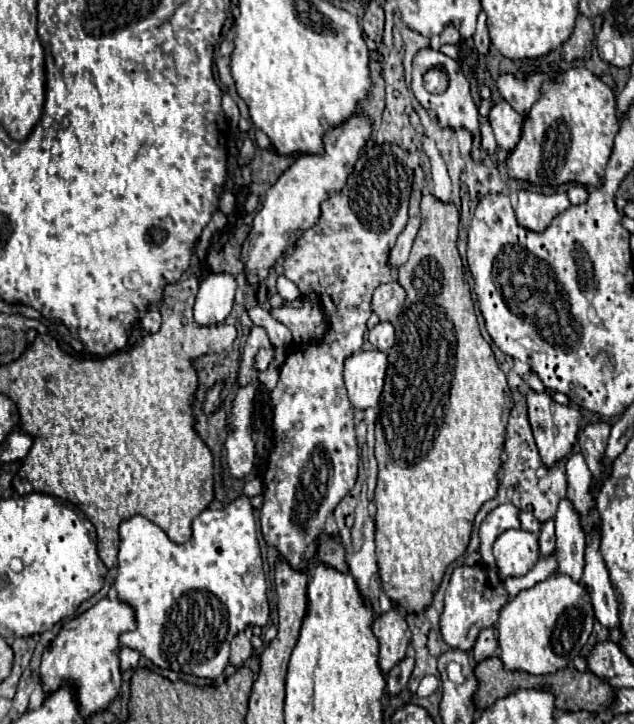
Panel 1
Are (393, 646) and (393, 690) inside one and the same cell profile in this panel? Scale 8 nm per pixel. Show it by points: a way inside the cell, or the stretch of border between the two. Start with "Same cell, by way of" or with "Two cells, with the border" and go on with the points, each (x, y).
Two cells, with the border (387, 675), (394, 667), (396, 667), (396, 665), (399, 665), (409, 654)

